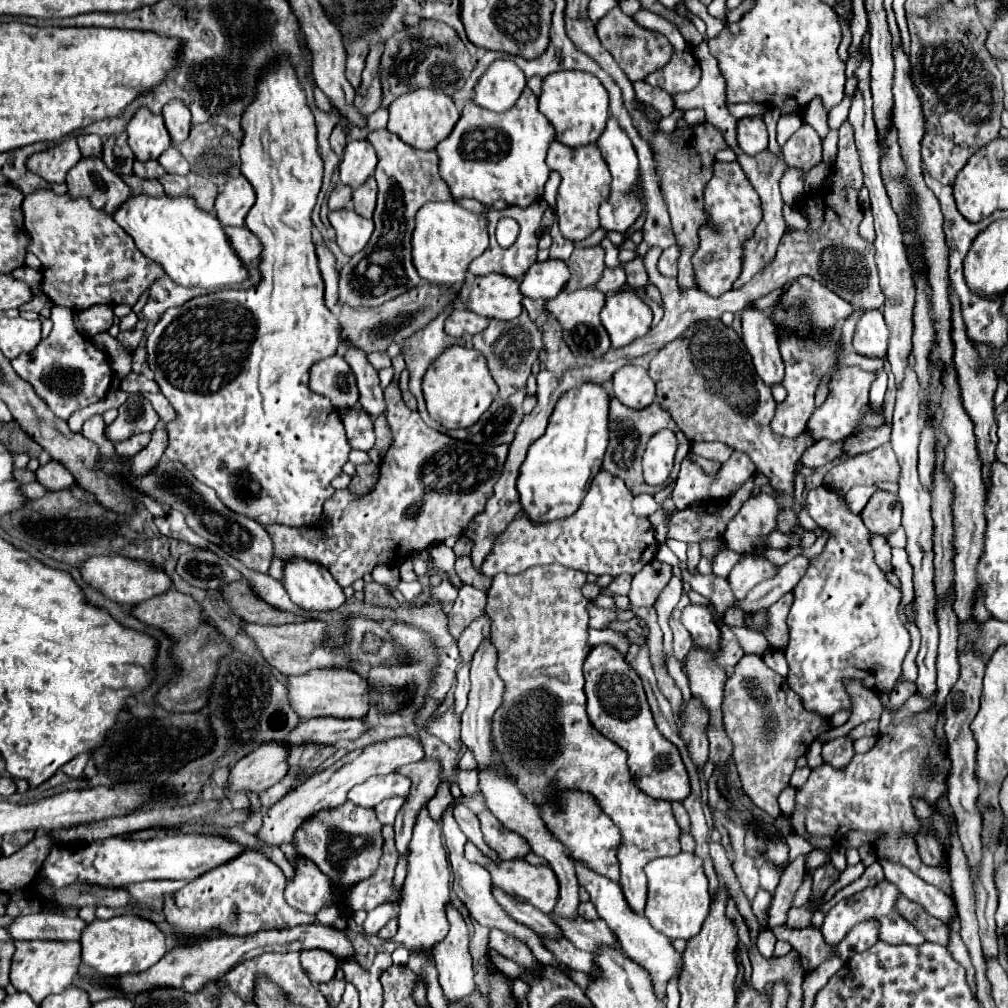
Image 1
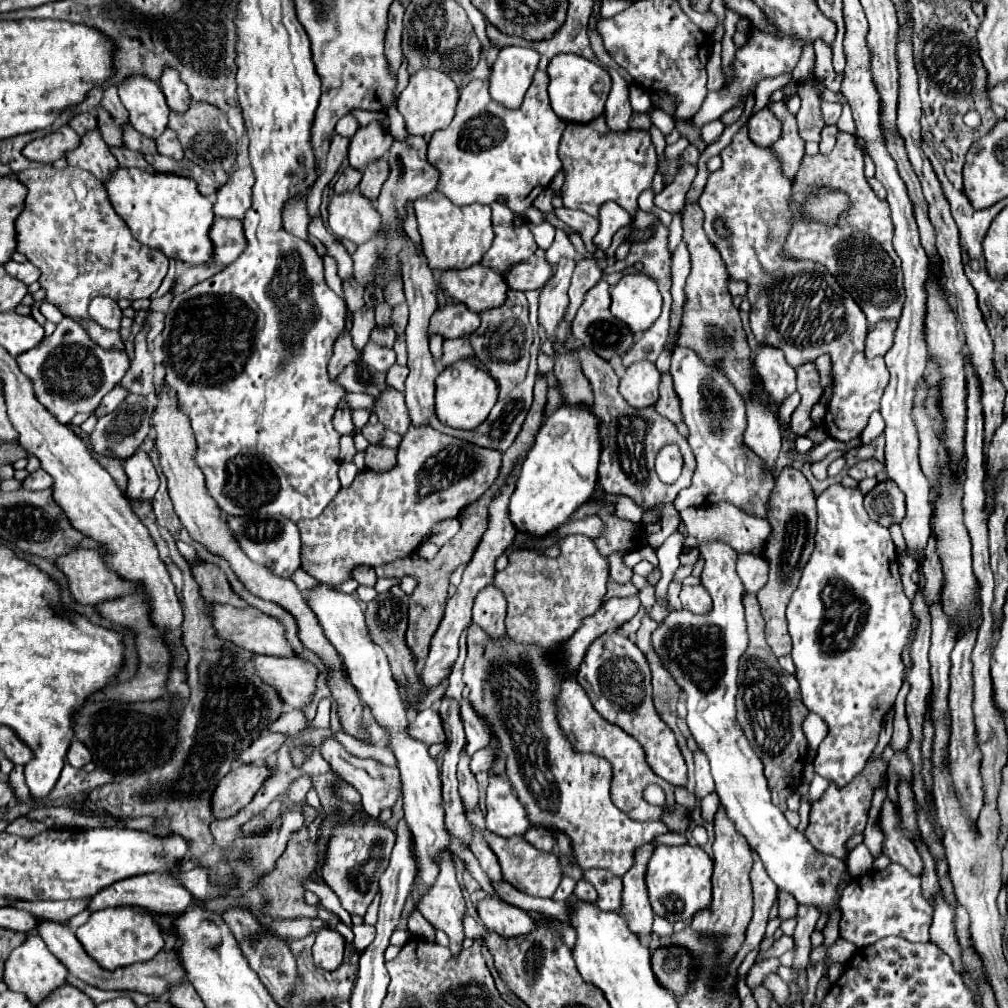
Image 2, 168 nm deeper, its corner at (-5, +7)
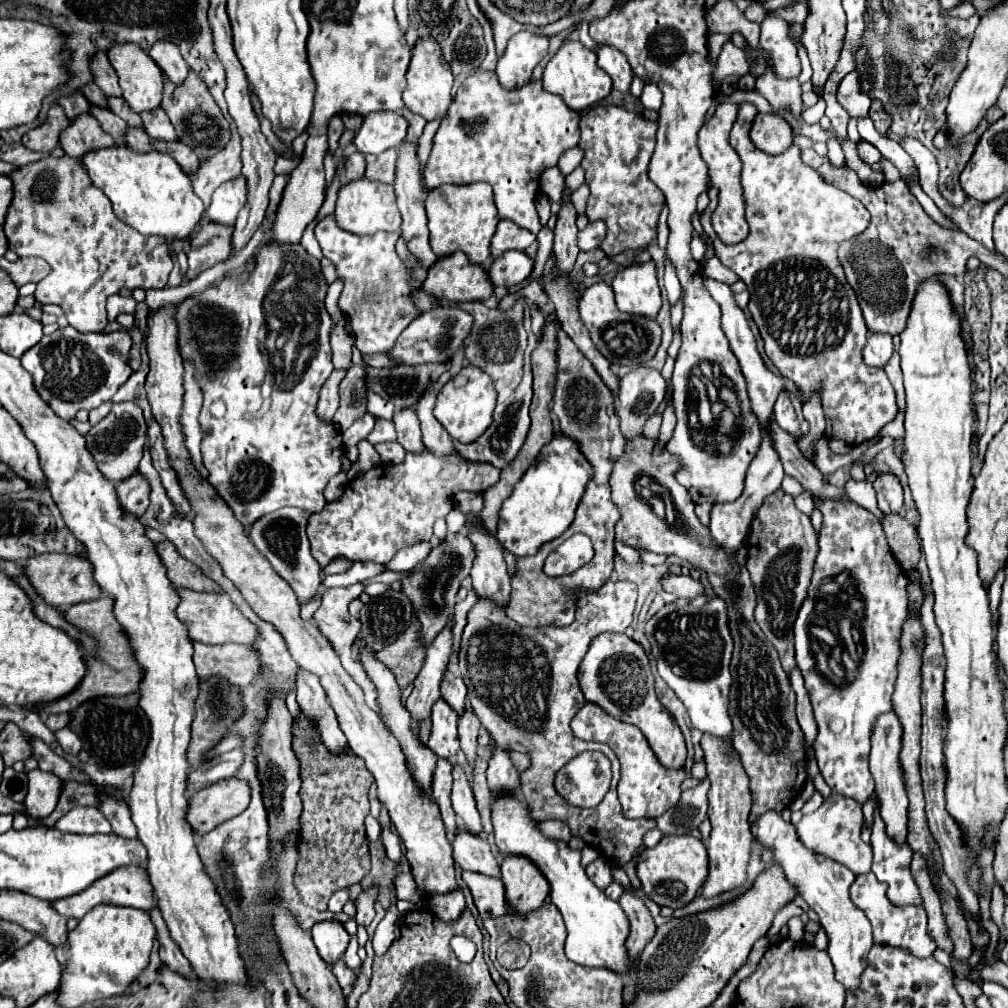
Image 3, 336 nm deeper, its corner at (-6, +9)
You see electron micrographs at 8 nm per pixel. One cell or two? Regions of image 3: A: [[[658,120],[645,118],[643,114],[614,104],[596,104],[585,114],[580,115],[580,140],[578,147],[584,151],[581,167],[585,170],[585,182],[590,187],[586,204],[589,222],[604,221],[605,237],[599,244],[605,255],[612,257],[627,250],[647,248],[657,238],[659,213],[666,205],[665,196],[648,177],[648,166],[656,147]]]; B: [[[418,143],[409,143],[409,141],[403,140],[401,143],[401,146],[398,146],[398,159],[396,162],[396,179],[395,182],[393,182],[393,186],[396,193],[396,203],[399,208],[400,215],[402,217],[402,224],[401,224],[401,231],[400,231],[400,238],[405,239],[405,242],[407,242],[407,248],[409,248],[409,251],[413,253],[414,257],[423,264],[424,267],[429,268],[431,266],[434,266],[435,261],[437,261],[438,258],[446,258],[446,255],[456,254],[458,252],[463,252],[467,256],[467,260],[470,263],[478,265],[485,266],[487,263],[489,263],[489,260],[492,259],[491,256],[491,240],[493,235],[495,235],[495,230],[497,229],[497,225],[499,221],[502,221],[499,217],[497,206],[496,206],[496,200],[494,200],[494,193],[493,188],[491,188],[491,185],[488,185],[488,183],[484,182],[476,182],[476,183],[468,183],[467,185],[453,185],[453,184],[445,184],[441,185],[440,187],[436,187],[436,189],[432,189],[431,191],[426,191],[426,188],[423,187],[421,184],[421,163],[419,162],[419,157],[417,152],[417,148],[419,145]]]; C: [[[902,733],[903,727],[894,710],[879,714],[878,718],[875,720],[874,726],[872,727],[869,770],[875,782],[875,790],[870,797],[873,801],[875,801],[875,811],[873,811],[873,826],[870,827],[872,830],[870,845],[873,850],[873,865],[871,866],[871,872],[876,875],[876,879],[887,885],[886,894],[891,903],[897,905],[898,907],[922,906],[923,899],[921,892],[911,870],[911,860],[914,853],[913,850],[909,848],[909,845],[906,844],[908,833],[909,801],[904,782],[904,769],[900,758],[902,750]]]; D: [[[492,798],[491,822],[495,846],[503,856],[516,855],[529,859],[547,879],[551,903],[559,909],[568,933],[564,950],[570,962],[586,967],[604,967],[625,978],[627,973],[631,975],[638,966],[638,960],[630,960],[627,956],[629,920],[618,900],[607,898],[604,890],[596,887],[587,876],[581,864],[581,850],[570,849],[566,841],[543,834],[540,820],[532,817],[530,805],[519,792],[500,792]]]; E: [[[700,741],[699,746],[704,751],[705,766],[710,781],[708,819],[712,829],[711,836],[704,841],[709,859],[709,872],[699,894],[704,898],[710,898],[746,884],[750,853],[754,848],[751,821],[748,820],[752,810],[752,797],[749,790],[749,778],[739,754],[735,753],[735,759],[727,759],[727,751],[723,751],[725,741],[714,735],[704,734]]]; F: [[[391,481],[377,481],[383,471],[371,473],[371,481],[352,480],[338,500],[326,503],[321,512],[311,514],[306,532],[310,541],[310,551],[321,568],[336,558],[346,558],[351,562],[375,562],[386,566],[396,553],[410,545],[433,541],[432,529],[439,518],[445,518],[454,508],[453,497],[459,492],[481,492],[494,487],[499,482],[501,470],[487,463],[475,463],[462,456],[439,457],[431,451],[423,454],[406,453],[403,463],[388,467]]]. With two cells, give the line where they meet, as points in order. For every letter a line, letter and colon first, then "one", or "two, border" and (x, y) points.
A: one
B: two, border (428, 192), (424, 201), (429, 234), (428, 243), (437, 258)
C: two, border (875, 791), (879, 799), (879, 816), (885, 825), (886, 832), (897, 842), (905, 843)
D: one
E: one
F: one

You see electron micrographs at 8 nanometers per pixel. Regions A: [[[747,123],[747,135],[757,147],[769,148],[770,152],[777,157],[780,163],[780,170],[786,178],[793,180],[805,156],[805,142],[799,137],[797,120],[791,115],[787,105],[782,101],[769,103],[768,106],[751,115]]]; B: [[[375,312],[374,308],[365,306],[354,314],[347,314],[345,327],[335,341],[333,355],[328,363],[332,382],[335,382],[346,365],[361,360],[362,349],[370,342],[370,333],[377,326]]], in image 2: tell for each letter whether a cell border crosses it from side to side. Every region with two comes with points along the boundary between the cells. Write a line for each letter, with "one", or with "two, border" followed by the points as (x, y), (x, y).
A: two, border (767, 107), (781, 124), (779, 136), (768, 147)
B: two, border (353, 314), (349, 334), (353, 346), (360, 353)

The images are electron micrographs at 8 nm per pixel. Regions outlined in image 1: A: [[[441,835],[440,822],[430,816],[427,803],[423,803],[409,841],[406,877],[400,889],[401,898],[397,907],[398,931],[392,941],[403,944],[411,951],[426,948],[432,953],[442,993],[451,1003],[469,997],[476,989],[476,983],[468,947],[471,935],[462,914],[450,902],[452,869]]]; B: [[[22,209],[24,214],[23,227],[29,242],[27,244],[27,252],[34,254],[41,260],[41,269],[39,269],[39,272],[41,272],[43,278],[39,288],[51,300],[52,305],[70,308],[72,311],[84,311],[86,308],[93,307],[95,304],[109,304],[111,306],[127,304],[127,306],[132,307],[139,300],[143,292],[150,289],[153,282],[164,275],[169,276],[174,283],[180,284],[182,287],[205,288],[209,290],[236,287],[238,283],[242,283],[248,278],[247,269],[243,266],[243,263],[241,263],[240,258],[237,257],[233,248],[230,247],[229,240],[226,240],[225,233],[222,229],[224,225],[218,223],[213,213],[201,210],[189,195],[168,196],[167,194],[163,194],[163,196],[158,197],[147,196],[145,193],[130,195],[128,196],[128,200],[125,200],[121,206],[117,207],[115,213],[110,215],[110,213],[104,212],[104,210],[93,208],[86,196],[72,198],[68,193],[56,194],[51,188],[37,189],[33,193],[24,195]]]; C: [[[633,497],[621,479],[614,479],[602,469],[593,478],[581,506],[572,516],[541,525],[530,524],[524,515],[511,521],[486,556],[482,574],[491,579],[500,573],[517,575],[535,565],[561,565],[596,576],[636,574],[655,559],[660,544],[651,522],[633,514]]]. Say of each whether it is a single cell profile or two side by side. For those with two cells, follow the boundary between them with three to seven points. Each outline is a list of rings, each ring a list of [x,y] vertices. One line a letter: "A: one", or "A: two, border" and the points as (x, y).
A: two, border (449, 900), (445, 904), (448, 930), (431, 948), (431, 951)
B: two, border (112, 215), (114, 221), (129, 236), (134, 246), (142, 254), (154, 260), (165, 274)
C: one

